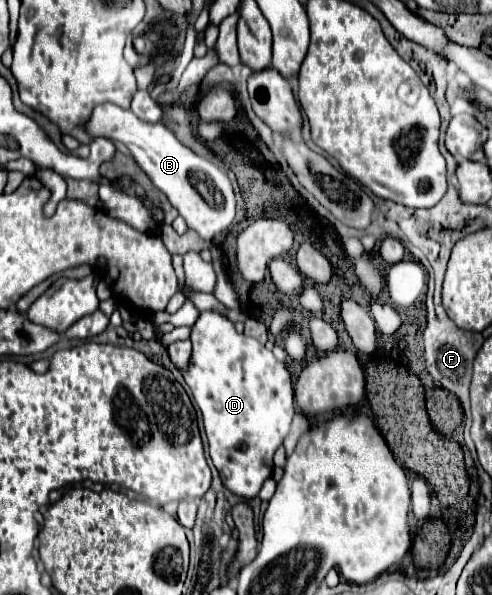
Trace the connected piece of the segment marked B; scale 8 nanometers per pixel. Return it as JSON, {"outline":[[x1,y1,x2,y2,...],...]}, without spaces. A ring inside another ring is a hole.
{"outline":[[103,103,93,109,93,115,89,119,87,131,97,137,111,137,121,141,133,155,133,159,139,163,139,167,149,175,151,183,163,191,169,199,169,203,179,211,179,215,187,221,189,229,197,231,203,239,213,239,217,233,227,229,235,219,235,197,231,189,229,177,219,171,211,161,195,155,191,149,187,149,183,143,177,141,177,137,163,125,153,125,137,119,131,111,121,109,113,103],[203,175,209,183,213,183,215,191,221,195,221,201,209,203,205,197,197,191,195,181]]}

